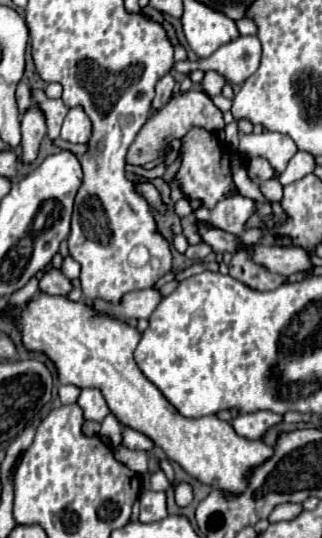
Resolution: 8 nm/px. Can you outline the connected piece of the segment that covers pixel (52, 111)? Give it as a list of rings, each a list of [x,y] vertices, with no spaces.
[[[32,90],[32,102],[42,110],[44,118],[46,118],[46,128],[48,128],[48,138],[54,140],[60,136],[60,126],[64,116],[68,114],[68,108],[64,106],[64,102],[60,98],[48,98],[44,94],[44,90]]]

